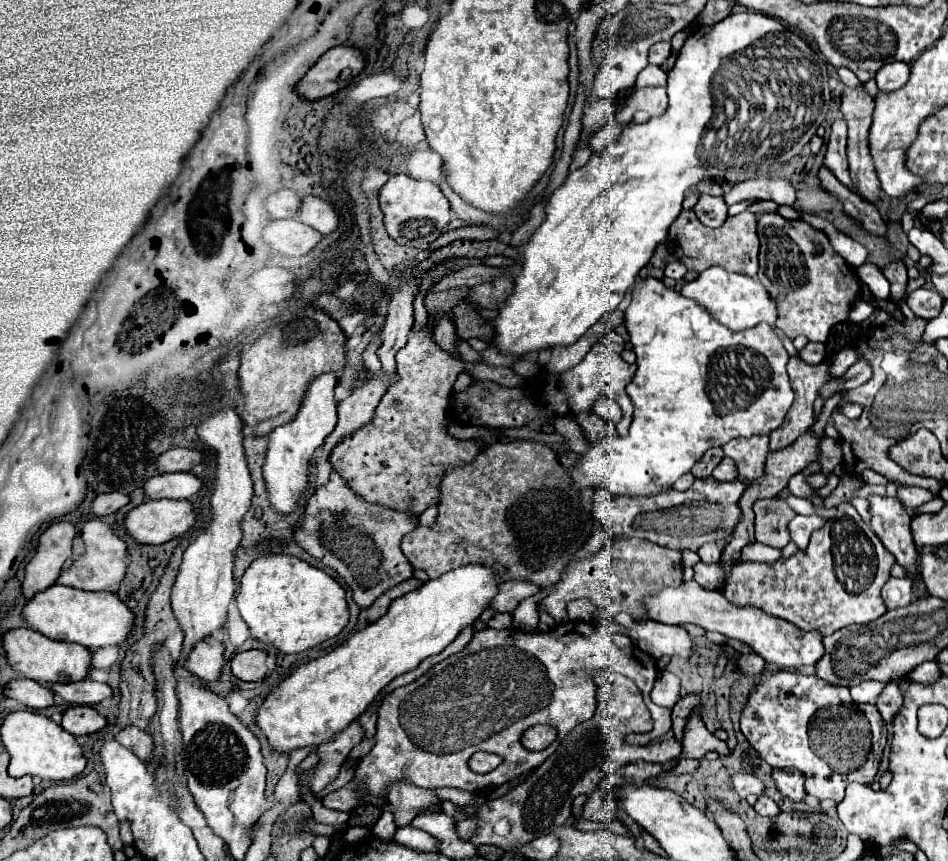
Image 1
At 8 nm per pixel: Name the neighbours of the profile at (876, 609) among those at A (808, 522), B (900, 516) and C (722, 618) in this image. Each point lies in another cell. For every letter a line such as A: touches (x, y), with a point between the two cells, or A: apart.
A: touches (811, 536)
B: touches (876, 533)
C: touches (772, 615)

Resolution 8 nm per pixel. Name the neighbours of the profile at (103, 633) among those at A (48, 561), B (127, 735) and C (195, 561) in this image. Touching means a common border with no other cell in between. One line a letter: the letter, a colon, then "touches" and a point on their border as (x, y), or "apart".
A: touches (41, 591)
B: apart
C: apart

